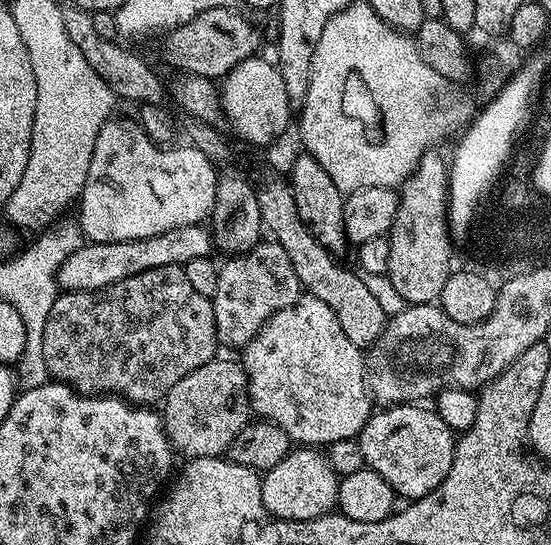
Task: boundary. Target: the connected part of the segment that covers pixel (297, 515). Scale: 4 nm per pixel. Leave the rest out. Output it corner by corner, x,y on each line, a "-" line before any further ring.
299,446
281,458
273,470
262,473
259,500
268,517
275,520
312,520
326,516
338,505
341,479
330,459
311,446

